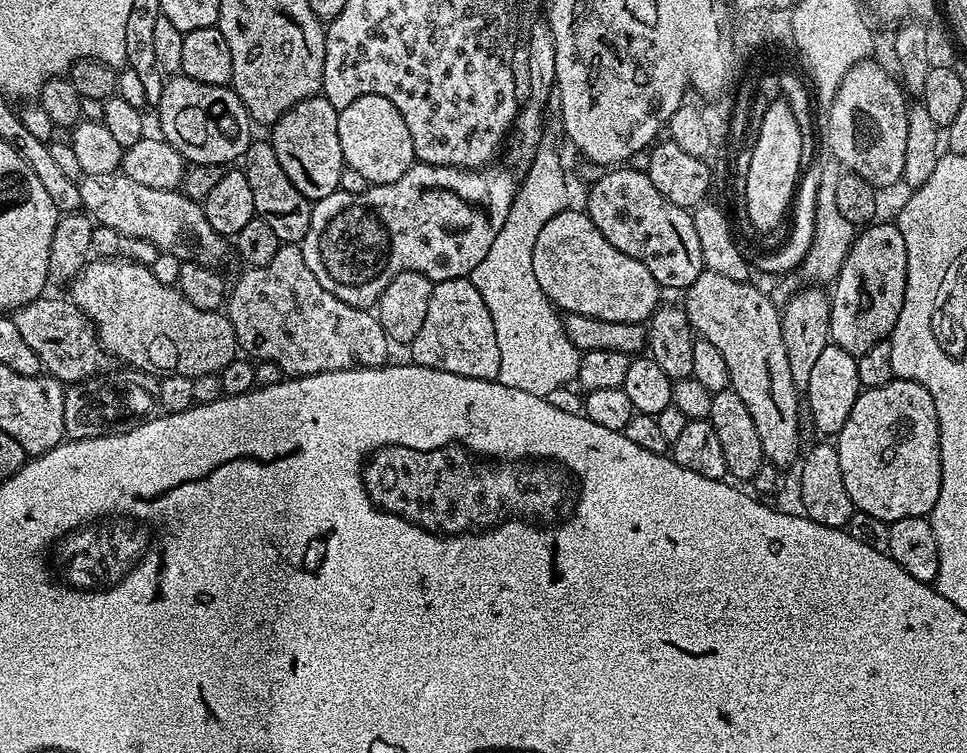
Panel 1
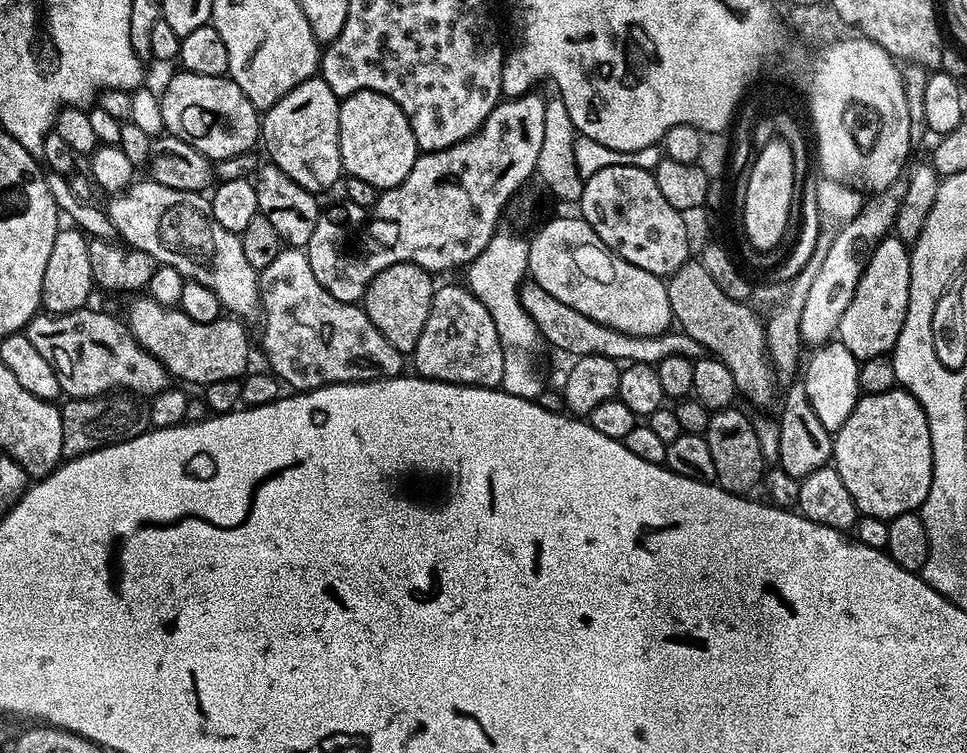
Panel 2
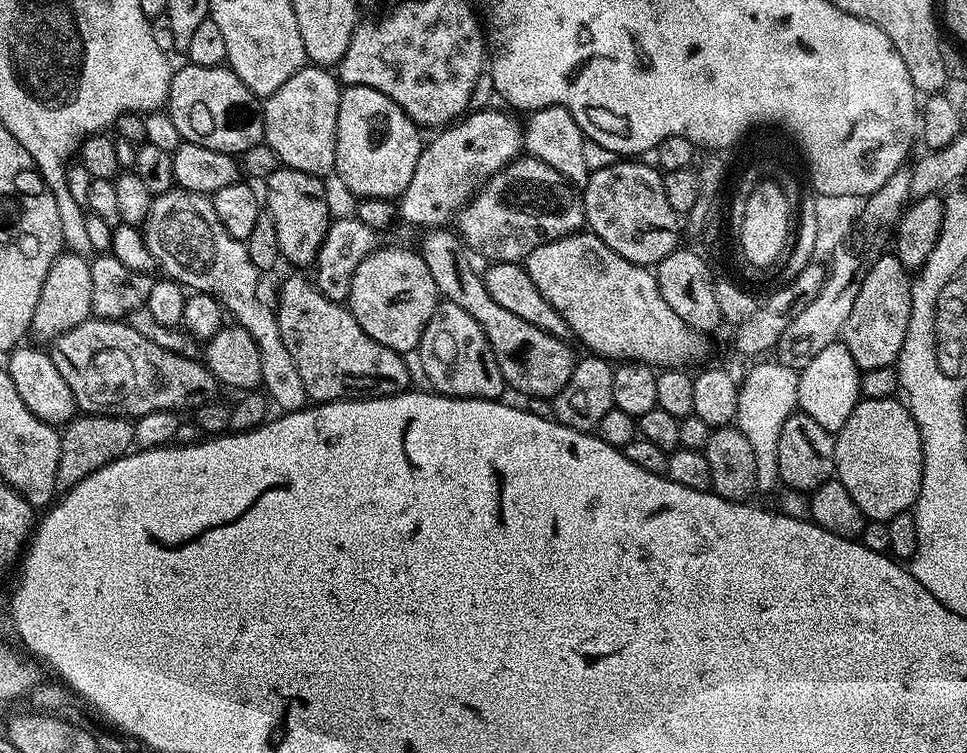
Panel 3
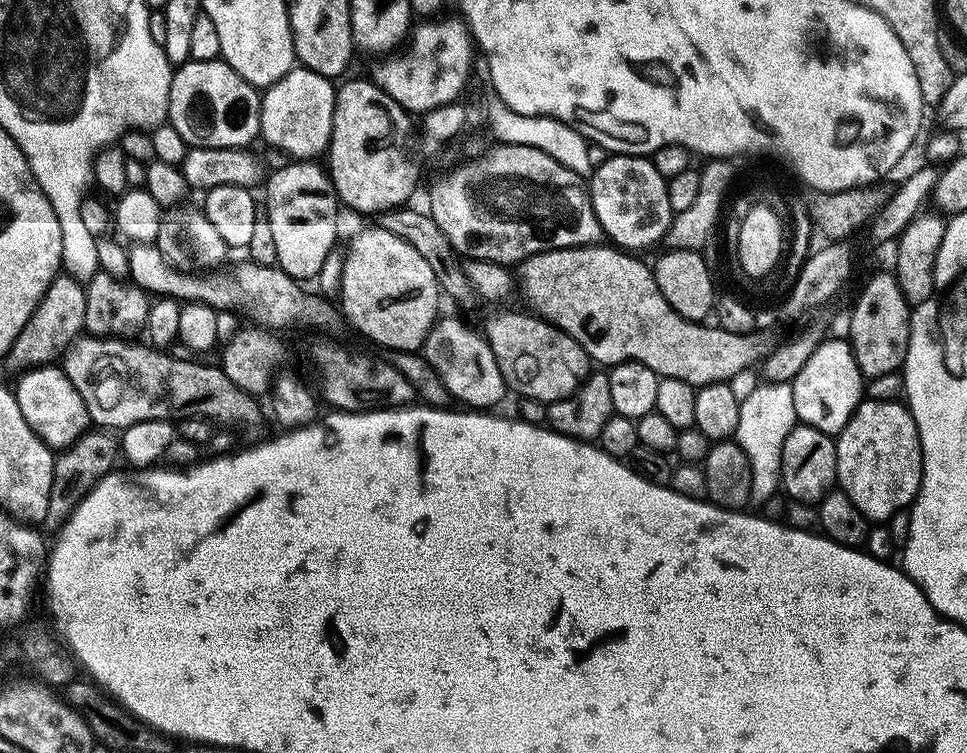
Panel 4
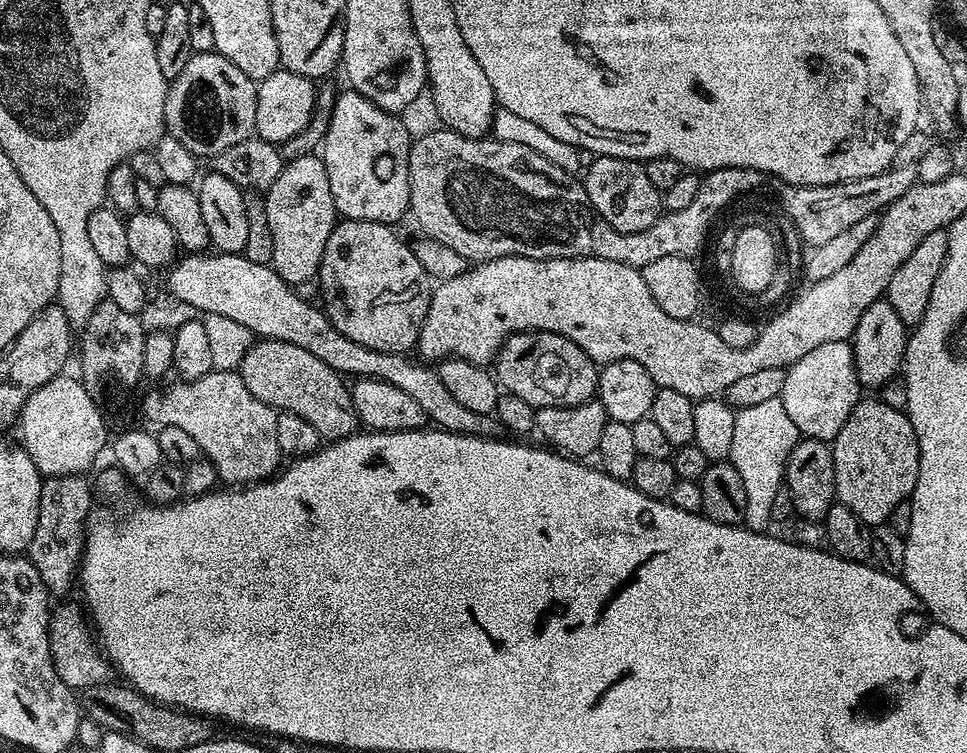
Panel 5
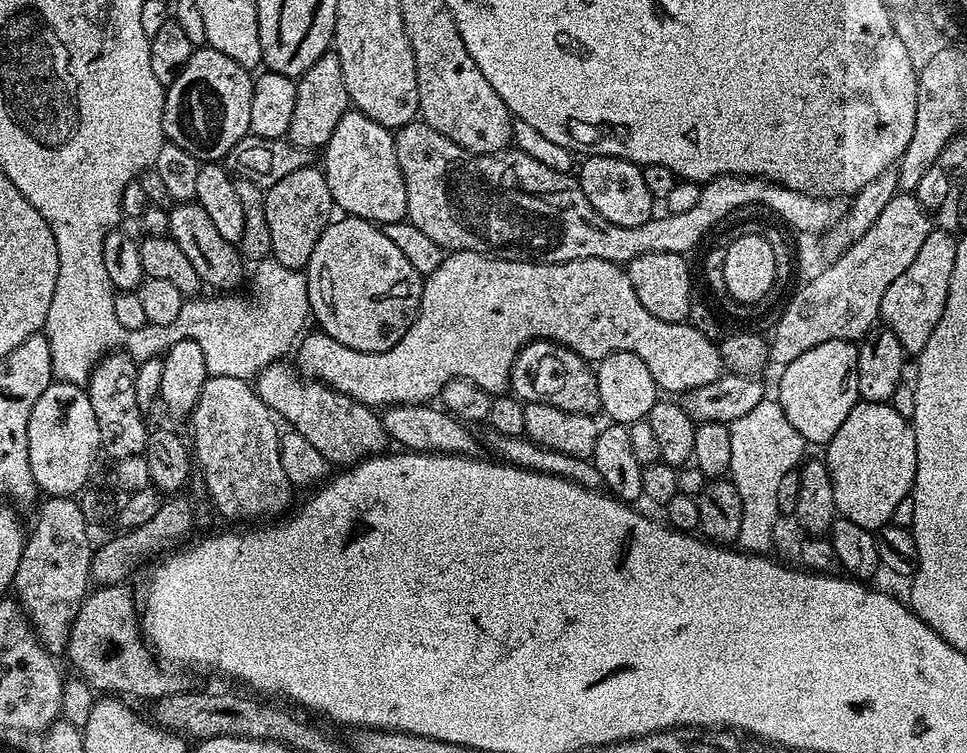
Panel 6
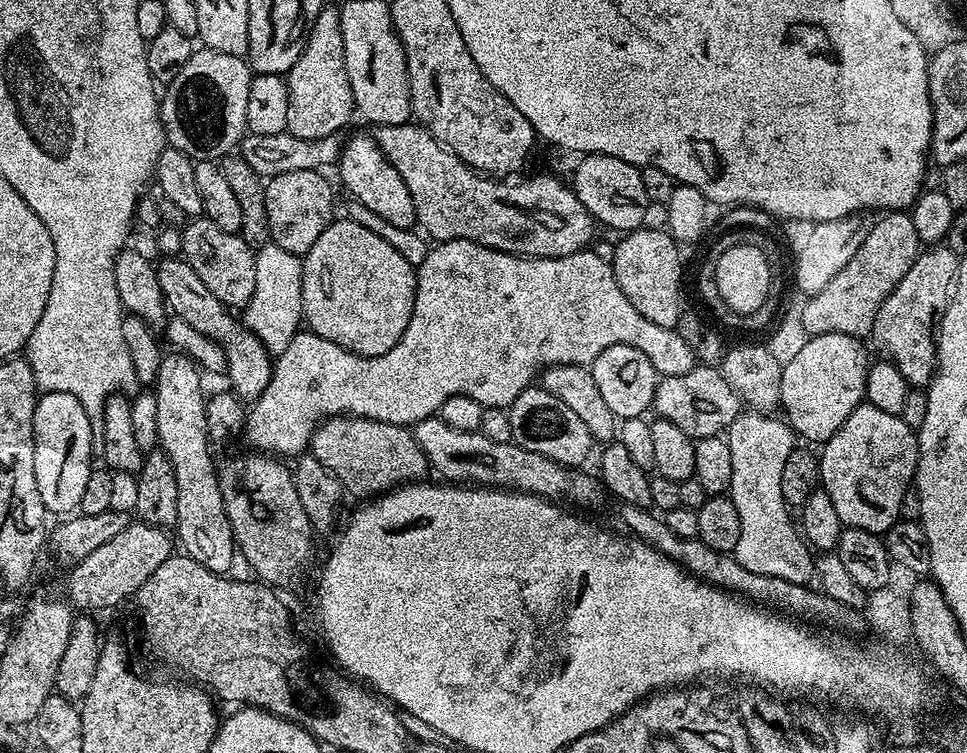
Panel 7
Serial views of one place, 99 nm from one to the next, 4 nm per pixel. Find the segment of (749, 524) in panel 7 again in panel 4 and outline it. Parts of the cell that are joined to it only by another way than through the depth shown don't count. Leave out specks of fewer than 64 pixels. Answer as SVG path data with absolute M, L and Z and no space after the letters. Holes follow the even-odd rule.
M757 383L757 388L740 401L738 426L734 437L750 462L750 486L752 500L762 506L766 498L777 495L781 487L780 455L786 436L798 423L794 410L794 394L791 384Z

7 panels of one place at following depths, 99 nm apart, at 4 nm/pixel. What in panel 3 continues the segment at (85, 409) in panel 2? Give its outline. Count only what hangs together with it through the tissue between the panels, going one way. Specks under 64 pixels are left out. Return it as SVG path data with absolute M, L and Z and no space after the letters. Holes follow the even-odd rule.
M77 414L63 425L60 432L60 457L56 475L57 493L63 494L91 472L97 472L110 461L127 456L136 444L136 425L123 416Z

